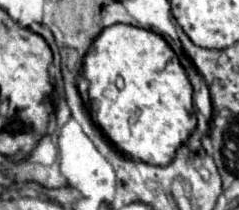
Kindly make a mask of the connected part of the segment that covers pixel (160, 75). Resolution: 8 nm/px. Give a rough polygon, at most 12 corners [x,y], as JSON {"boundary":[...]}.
{"boundary":[[105,27],[83,57],[117,149],[169,165],[197,125],[159,33]]}

